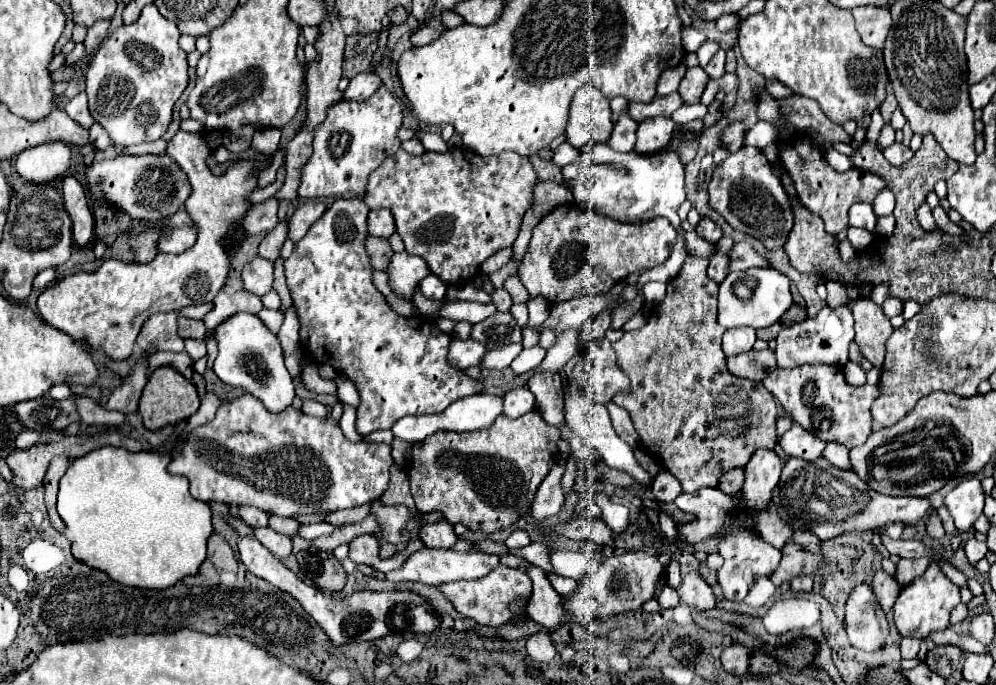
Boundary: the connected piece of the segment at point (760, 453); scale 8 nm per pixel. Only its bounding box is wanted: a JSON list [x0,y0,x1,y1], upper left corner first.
[741,449,783,513]

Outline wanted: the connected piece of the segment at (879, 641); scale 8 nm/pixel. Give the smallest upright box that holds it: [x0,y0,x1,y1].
[845,601,889,651]

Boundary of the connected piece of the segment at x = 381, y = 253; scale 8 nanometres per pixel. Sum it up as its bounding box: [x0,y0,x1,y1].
[367,237,395,269]

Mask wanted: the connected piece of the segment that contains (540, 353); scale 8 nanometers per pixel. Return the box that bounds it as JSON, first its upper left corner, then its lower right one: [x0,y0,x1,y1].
[511,345,545,375]

